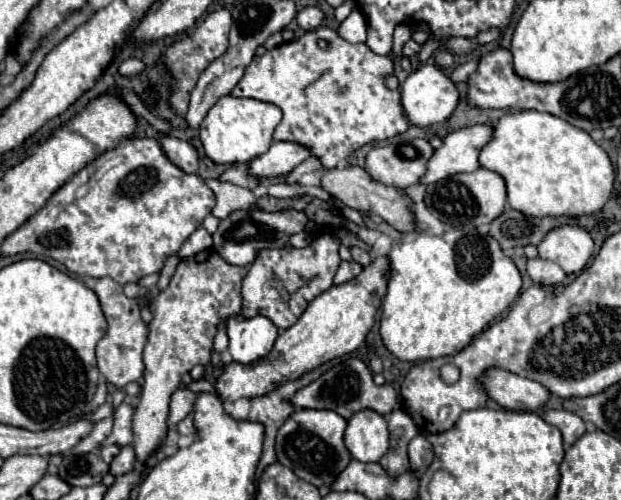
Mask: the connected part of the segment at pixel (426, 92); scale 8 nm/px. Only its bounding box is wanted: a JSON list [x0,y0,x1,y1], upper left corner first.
[402,64,460,126]

